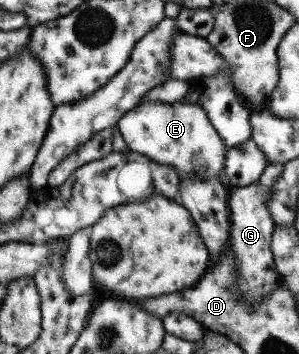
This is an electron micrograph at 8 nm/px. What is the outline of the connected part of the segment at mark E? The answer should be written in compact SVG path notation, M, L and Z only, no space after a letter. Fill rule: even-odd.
M184 100L174 103L142 101L117 123L129 150L160 165L172 165L182 176L214 177L225 170L227 147L200 105Z

